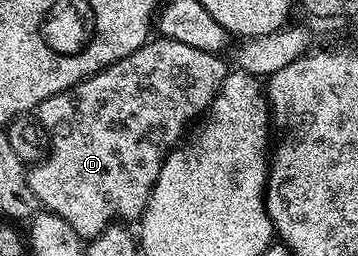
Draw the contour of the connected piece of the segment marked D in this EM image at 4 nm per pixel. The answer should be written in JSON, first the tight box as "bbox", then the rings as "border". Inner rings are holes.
{"bbox":[27,38,229,238],"border":[[[155,38],[121,62],[41,102],[37,118],[47,131],[49,153],[27,174],[29,190],[33,190],[40,205],[65,218],[65,222],[84,238],[101,235],[112,222],[138,221],[147,209],[167,155],[184,139],[187,123],[198,121],[219,95],[219,88],[229,71],[229,64],[223,58],[213,52],[185,46],[185,42]]]}

